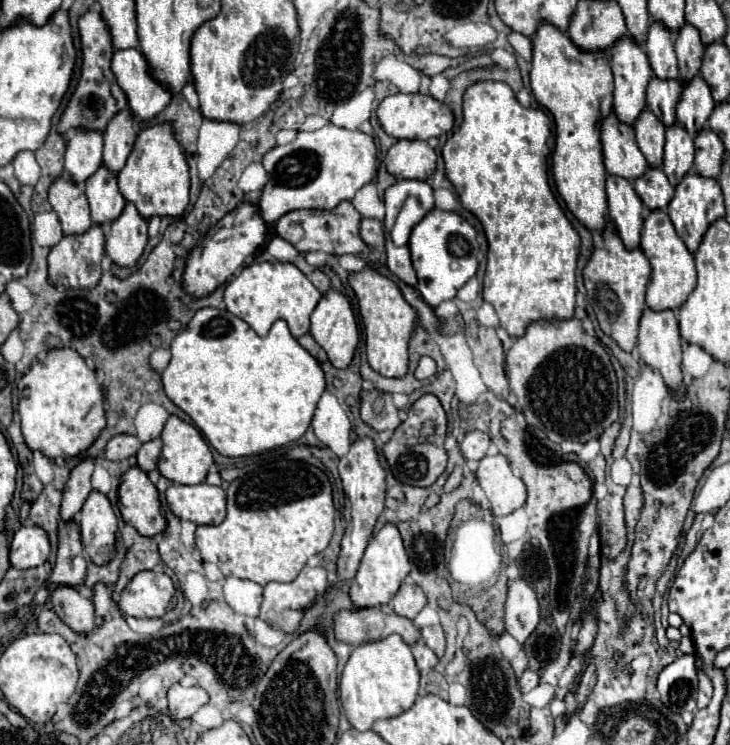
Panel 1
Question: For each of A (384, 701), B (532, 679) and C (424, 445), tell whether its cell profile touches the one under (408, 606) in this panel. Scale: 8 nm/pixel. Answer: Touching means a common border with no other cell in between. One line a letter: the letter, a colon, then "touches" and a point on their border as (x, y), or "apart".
A: apart
B: apart
C: apart

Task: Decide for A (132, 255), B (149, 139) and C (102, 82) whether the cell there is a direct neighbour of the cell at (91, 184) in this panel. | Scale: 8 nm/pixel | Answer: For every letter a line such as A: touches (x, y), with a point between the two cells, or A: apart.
A: touches (120, 212)
B: touches (119, 189)
C: apart

